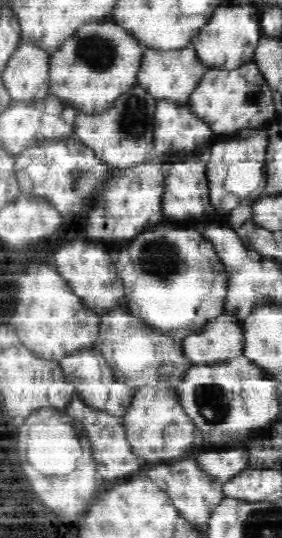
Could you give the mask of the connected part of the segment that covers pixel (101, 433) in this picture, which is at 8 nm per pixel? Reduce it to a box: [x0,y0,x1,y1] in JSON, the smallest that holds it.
[64,393,146,480]

